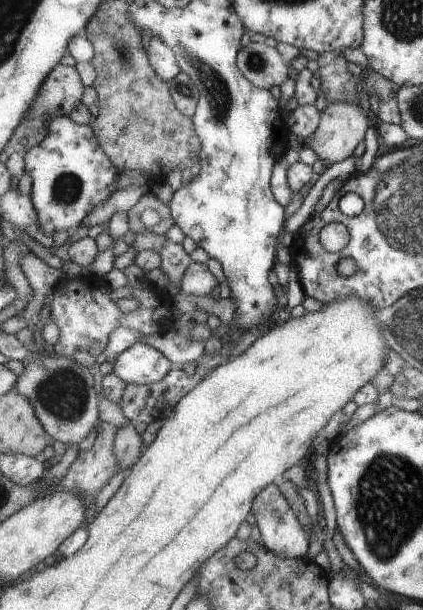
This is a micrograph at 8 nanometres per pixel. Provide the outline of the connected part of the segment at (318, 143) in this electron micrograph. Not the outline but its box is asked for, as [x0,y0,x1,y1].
[312,102,370,165]

